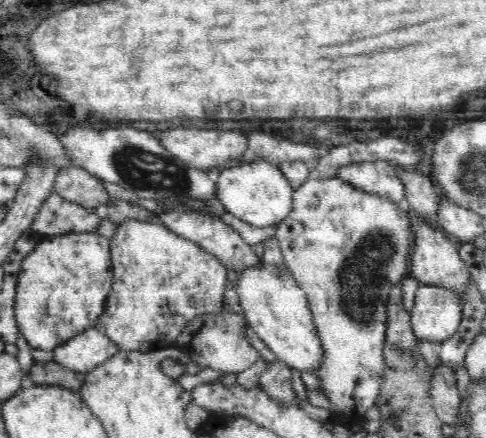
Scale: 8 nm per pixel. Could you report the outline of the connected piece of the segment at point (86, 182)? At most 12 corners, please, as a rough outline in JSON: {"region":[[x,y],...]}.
{"region":[[59,170],[53,190],[97,211],[110,199],[95,176]]}

